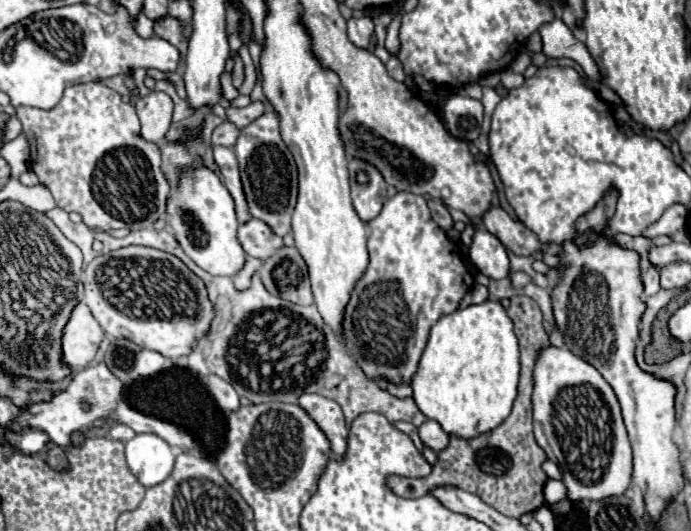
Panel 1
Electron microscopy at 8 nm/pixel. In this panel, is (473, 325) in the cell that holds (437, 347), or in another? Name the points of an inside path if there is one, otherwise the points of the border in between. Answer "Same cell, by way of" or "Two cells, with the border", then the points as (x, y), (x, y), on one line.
Same cell, by way of (454, 343)

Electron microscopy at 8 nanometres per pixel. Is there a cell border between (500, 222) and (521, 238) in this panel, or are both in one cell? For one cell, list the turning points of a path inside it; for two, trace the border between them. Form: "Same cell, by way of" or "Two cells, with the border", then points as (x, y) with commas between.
Same cell, by way of (514, 227)

